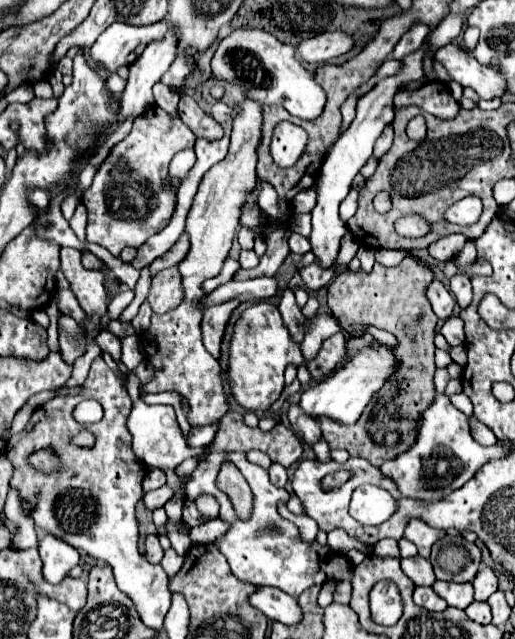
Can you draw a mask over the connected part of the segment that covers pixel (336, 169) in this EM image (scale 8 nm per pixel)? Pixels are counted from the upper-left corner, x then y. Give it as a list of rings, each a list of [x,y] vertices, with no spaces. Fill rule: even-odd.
[[[423,49],[411,53],[407,59],[403,59],[403,71],[395,77],[383,79],[379,81],[365,97],[359,99],[357,103],[357,115],[353,119],[353,123],[349,125],[349,129],[335,141],[335,145],[331,147],[331,151],[325,157],[325,163],[321,167],[315,191],[317,191],[317,205],[311,211],[313,215],[313,231],[311,231],[311,249],[315,253],[315,257],[321,261],[323,267],[333,265],[337,253],[339,253],[339,241],[341,237],[349,231],[347,225],[341,221],[337,209],[339,203],[345,199],[345,195],[351,191],[351,181],[353,177],[361,171],[361,167],[367,163],[367,159],[373,155],[373,147],[377,137],[381,135],[381,131],[385,129],[385,125],[393,119],[393,95],[397,93],[397,89],[401,87],[401,83],[407,81],[415,81],[423,77]]]

